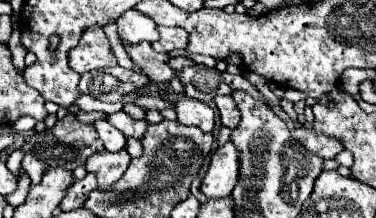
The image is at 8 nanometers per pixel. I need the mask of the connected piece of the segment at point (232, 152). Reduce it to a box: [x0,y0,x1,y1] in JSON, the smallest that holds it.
[200,142,240,198]

